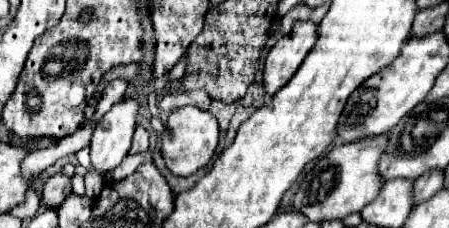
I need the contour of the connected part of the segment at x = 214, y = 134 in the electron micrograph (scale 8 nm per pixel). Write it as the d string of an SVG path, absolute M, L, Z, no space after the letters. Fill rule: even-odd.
M185 106L169 114L165 122L165 132L159 134L159 138L161 138L161 154L165 160L165 166L175 176L191 176L199 168L207 166L211 156L215 154L215 148L219 142L219 124L213 114L193 106Z

